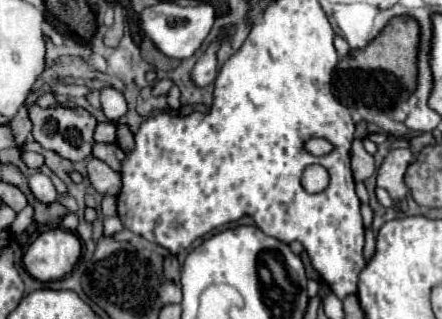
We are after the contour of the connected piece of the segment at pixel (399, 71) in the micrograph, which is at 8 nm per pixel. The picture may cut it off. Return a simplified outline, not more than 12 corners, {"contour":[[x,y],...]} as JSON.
{"contour":[[399,16],[333,72],[349,108],[383,112],[417,86],[419,28]]}

